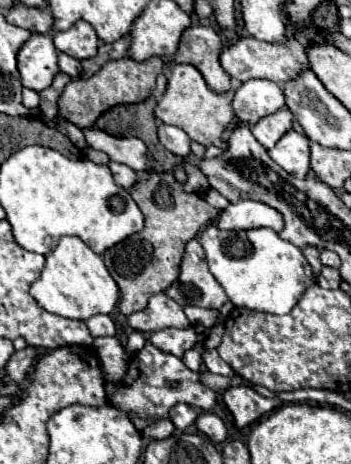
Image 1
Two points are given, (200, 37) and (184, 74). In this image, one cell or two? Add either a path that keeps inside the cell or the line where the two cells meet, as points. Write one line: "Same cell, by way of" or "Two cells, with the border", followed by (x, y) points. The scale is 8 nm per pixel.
Two cells, with the border (173, 64), (189, 64), (197, 67), (205, 78), (207, 85), (215, 93), (224, 93), (234, 87)

